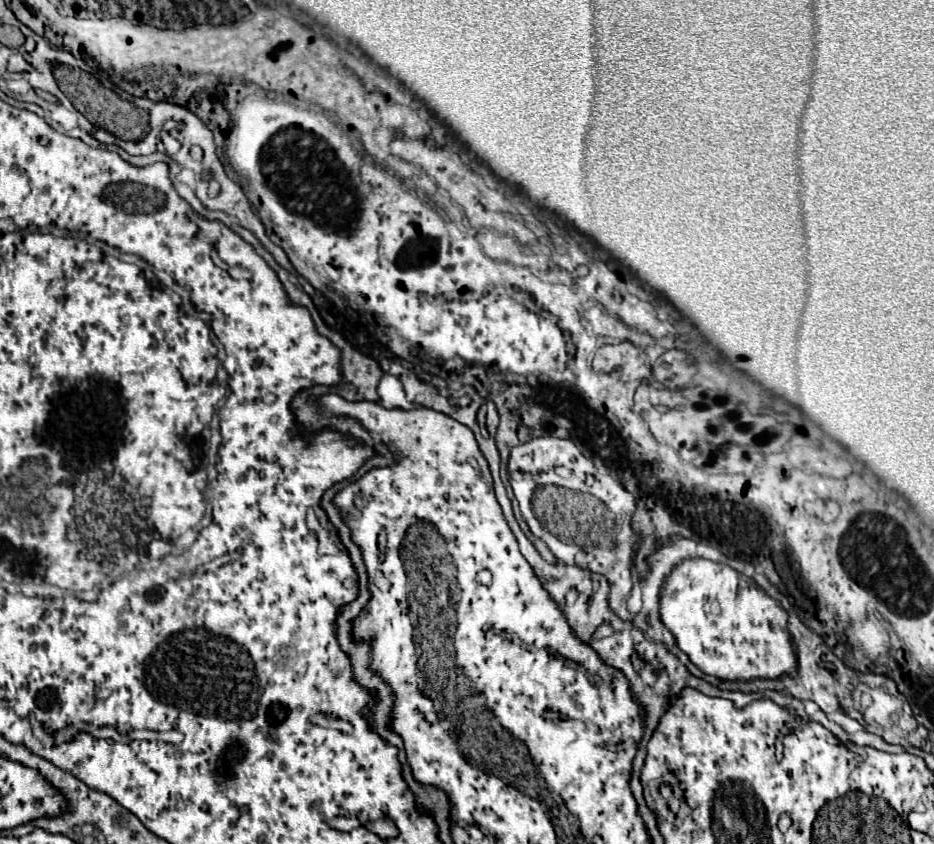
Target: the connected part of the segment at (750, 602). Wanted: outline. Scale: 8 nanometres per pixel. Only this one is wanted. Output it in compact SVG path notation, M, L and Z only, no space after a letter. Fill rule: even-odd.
M705 558L683 560L665 580L661 620L691 662L719 680L777 680L797 672L797 652L793 652L787 612L755 580L741 576L727 564Z

